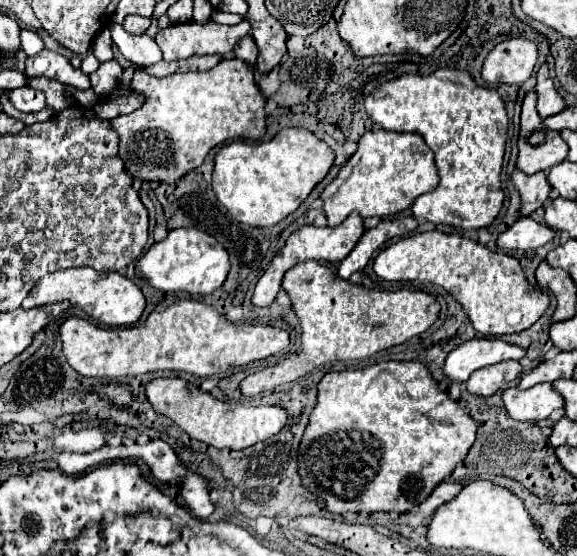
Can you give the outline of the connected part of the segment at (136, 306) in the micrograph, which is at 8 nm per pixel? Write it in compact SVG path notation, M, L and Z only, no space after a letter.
M68 268L68 270L58 270L58 272L44 276L30 290L28 298L22 302L22 308L30 310L30 308L44 306L44 304L52 304L52 302L62 302L62 300L68 300L80 306L96 324L104 324L110 328L136 324L146 308L142 290L132 280L128 280L124 274L96 272L92 268Z

